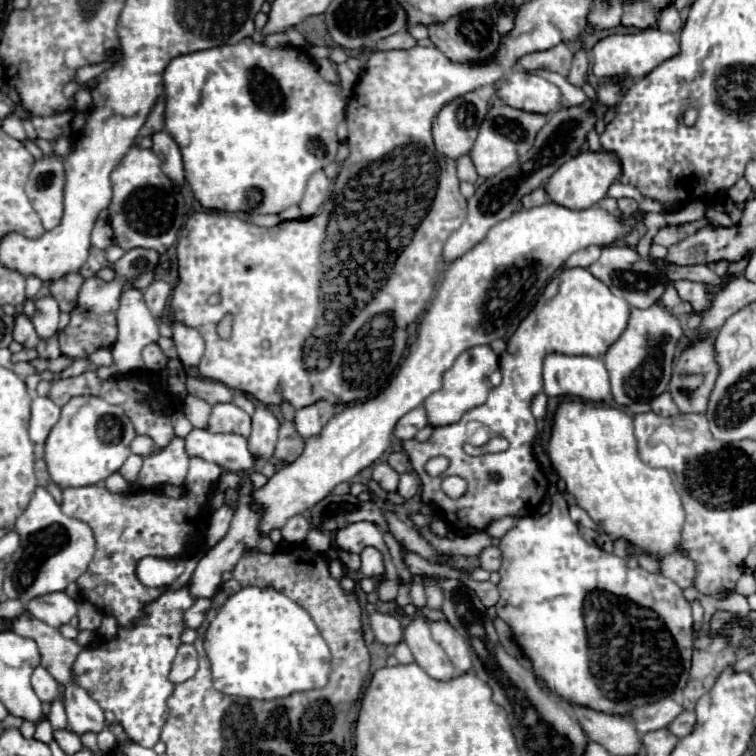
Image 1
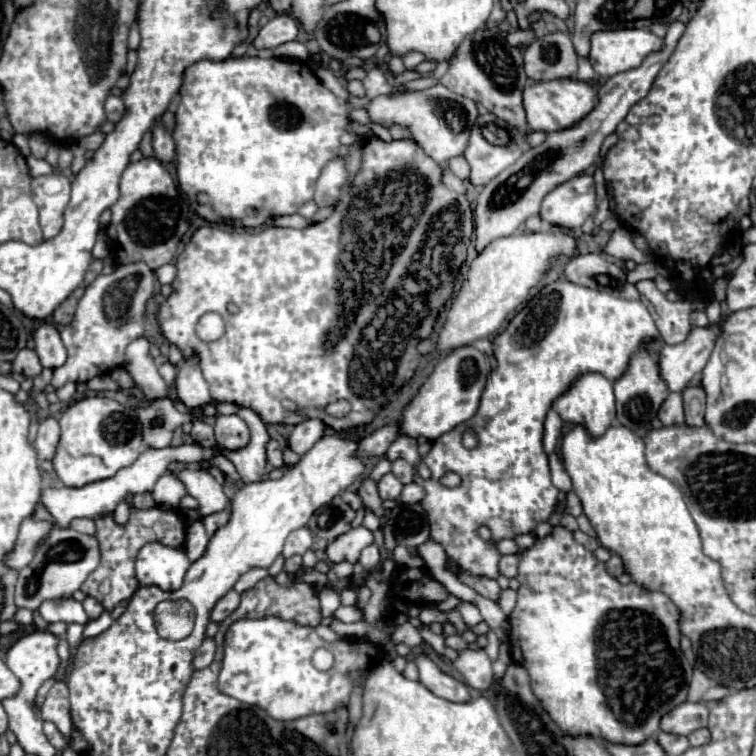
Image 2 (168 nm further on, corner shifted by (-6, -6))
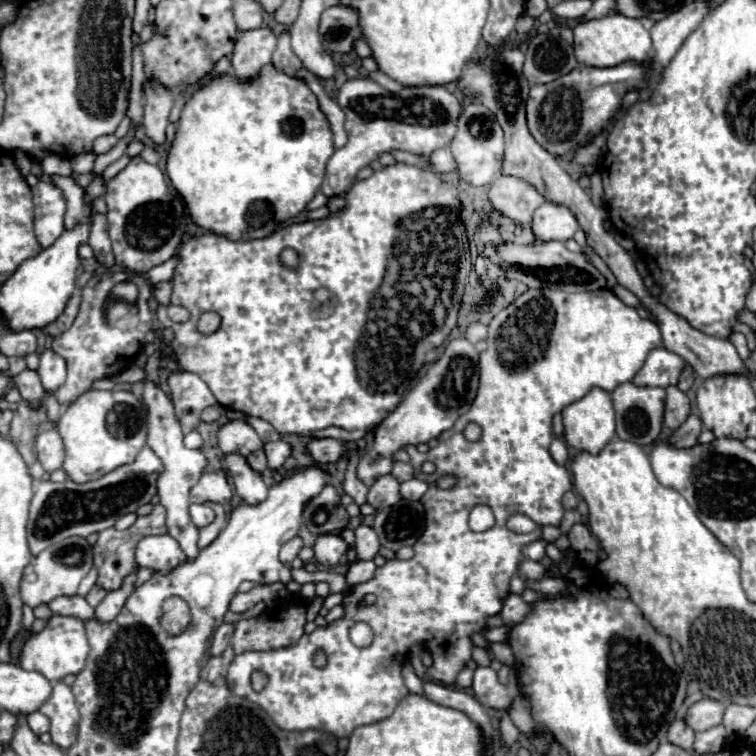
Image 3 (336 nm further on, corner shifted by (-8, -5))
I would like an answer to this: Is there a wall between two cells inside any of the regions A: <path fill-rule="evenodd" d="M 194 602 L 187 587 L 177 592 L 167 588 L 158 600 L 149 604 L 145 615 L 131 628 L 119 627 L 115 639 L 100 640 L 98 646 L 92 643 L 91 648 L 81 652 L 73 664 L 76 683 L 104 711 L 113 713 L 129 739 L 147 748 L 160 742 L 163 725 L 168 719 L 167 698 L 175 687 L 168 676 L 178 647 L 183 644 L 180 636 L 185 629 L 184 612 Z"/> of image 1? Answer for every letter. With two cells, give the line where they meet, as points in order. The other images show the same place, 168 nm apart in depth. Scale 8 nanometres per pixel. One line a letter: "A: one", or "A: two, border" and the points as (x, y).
A: one

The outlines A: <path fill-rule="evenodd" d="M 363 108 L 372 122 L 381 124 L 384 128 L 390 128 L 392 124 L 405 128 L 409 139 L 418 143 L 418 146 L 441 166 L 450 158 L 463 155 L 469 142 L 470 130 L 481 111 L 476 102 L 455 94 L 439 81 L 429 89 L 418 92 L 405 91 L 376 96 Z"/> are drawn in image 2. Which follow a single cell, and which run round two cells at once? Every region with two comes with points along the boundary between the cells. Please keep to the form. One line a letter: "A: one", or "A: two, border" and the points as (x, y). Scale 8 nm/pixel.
A: one

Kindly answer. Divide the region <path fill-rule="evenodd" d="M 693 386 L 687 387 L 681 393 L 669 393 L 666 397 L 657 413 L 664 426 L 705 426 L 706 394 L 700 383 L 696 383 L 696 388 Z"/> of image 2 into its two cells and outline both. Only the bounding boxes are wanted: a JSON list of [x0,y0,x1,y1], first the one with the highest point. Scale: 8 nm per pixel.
[[681,383,706,427],[657,392,685,426]]

